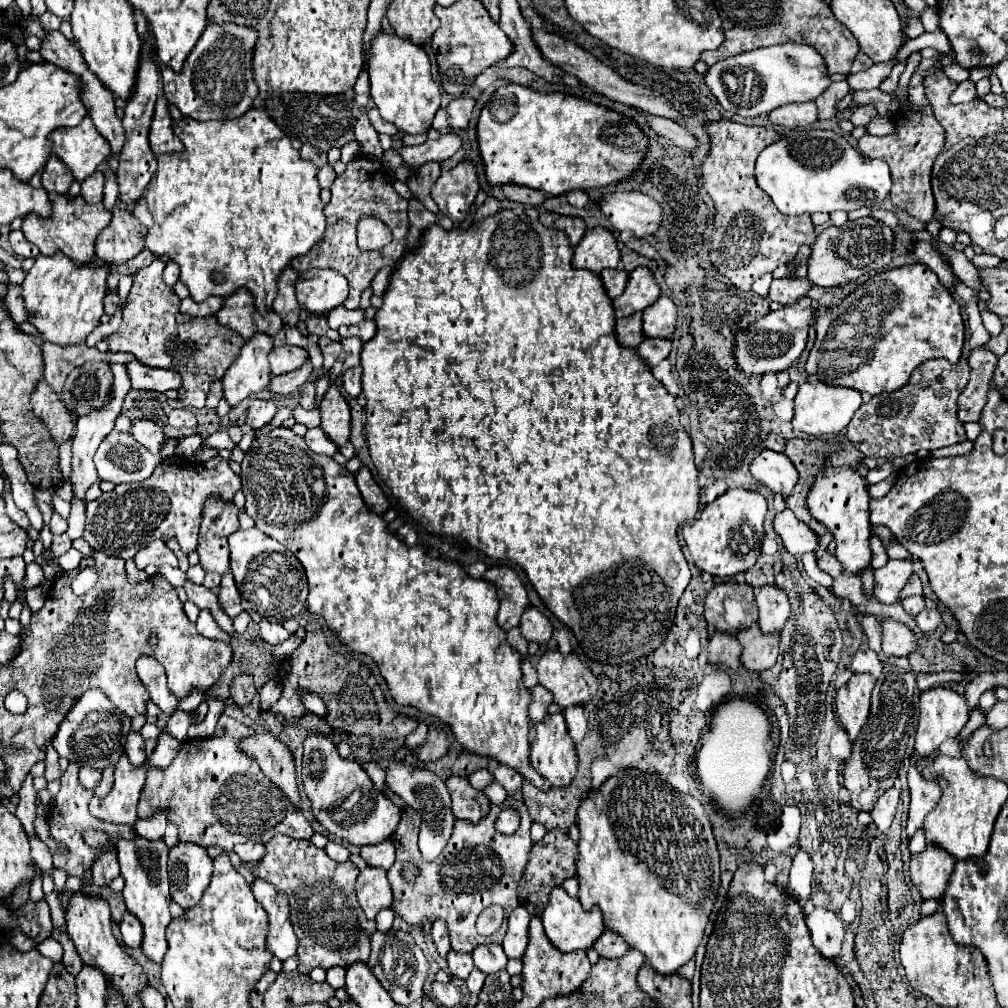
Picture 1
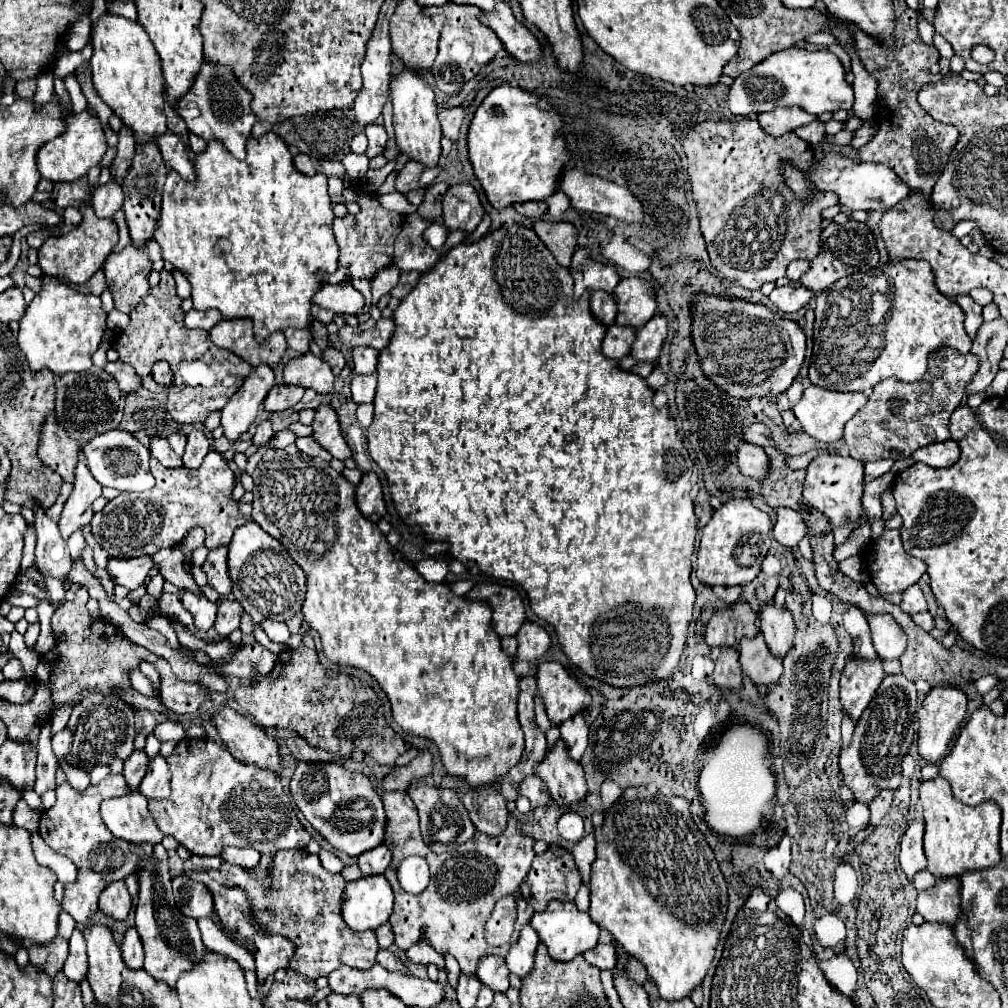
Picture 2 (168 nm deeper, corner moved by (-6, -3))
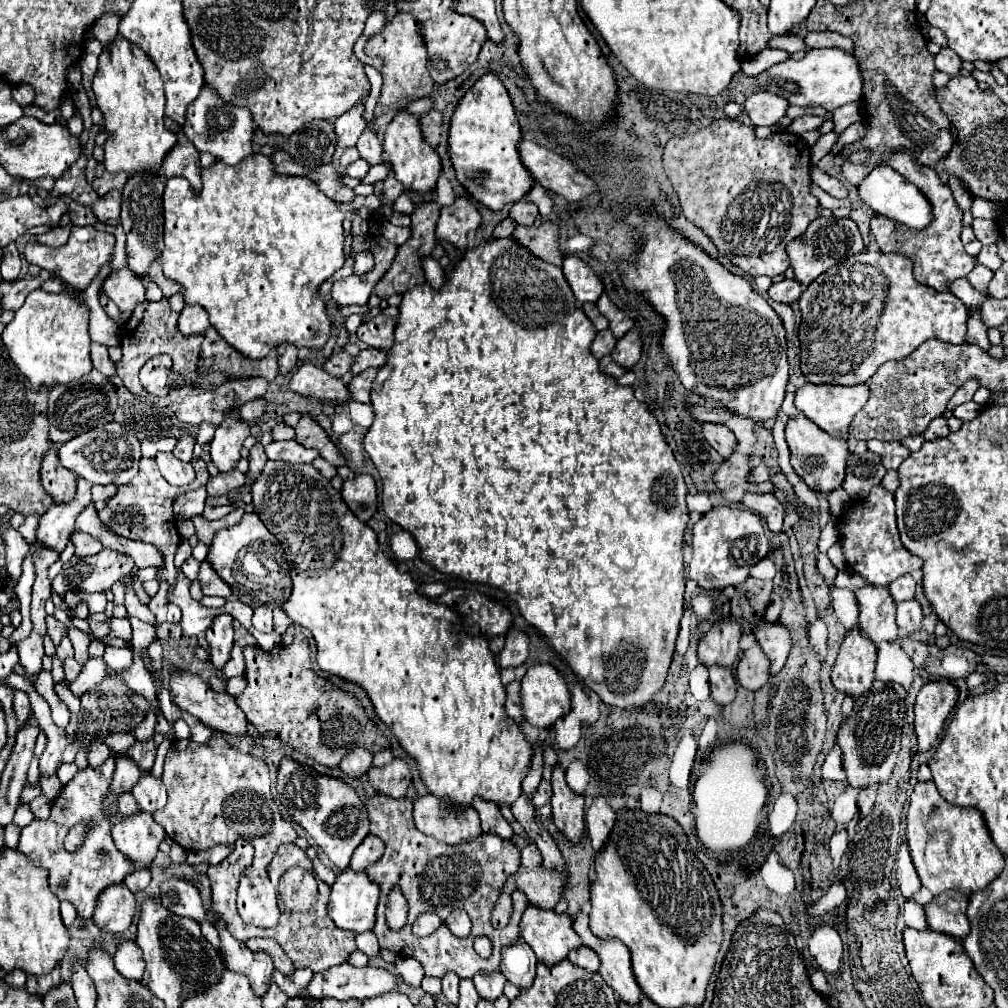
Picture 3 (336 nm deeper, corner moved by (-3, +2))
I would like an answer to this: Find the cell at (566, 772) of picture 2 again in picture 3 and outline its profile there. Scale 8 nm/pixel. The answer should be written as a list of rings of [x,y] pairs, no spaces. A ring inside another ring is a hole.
[[[561,764],[553,766],[553,776],[551,776],[551,786],[553,786],[553,818],[559,830],[573,842],[581,840],[585,834],[585,810],[583,810],[583,794],[573,792],[567,782],[565,782],[565,768]]]

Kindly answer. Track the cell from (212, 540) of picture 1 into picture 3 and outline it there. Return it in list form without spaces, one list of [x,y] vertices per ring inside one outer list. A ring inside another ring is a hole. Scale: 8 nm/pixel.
[[[209,560],[201,562],[199,582],[201,582],[205,596],[223,596],[223,598],[231,596],[231,588],[227,588],[227,584],[223,584],[223,580],[215,572],[215,568],[209,564]]]

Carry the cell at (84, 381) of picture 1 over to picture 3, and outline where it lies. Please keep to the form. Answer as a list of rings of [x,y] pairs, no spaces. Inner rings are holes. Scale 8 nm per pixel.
[[[91,370],[87,376],[83,376],[77,382],[71,384],[57,384],[49,392],[49,438],[57,444],[65,444],[73,436],[79,436],[83,432],[89,432],[91,428],[103,426],[113,420],[113,414],[117,410],[117,390],[111,384],[107,376],[103,376],[99,370]]]

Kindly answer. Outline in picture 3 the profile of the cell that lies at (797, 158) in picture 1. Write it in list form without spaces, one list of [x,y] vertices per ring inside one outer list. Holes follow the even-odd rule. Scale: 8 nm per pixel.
[[[879,166],[867,178],[863,178],[857,186],[857,194],[877,214],[885,214],[905,226],[925,228],[931,222],[931,204],[927,204],[927,198],[913,184],[909,184],[899,172],[895,172],[889,166]]]

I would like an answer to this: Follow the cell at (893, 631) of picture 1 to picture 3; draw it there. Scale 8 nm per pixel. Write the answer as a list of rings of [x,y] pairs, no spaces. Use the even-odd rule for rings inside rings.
[[[865,586],[857,590],[859,600],[859,628],[875,642],[891,642],[897,638],[895,624],[895,602],[887,588]]]

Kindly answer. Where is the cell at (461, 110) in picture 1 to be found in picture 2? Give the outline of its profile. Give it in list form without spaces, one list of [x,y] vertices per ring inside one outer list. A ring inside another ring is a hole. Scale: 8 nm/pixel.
[[[452,107],[452,109],[444,109],[438,113],[438,121],[442,125],[442,135],[450,141],[458,139],[460,133],[460,125],[464,119],[464,109],[462,107]]]

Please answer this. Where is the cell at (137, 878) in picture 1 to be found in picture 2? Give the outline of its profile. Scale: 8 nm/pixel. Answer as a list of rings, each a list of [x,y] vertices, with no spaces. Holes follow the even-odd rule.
[[[156,845],[152,861],[144,861],[142,871],[138,873],[140,893],[138,893],[138,905],[136,905],[136,931],[146,951],[144,971],[154,979],[164,981],[170,989],[174,989],[178,975],[182,971],[194,969],[194,963],[198,963],[208,949],[200,939],[196,921],[182,915],[180,909],[174,905],[170,879],[172,877],[168,871],[168,853],[162,845]]]

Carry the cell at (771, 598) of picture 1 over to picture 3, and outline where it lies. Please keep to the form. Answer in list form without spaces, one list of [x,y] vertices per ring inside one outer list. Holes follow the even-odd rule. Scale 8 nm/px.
[[[763,620],[755,628],[755,636],[757,636],[757,642],[763,648],[763,652],[769,656],[771,674],[775,676],[783,668],[787,654],[791,650],[791,634],[789,634],[787,626],[783,626],[781,622],[765,622]]]

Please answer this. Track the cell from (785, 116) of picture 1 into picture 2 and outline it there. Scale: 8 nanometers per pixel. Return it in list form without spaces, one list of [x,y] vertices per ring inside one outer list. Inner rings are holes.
[[[778,107],[778,109],[766,111],[766,113],[758,113],[758,123],[762,125],[762,131],[772,137],[790,133],[796,127],[812,123],[814,119],[816,119],[814,115],[806,113],[800,107]]]

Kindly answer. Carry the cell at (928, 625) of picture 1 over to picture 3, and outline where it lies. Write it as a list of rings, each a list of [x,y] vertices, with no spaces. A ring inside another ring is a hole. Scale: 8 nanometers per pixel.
[[[917,600],[897,604],[897,624],[901,628],[901,634],[913,634],[921,630],[921,622],[923,622],[923,610]]]

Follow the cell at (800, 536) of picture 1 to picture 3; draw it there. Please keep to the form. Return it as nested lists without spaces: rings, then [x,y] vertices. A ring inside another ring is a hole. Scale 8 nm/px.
[[[747,494],[743,504],[745,504],[747,510],[759,512],[761,516],[765,516],[771,532],[775,532],[775,534],[783,532],[785,506],[773,494]]]

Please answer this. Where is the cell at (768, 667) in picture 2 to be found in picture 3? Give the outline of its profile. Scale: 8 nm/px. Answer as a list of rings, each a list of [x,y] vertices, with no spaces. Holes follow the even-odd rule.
[[[753,644],[747,648],[739,660],[737,666],[737,680],[747,690],[759,690],[763,684],[767,684],[771,678],[771,662],[761,652],[759,644]]]

